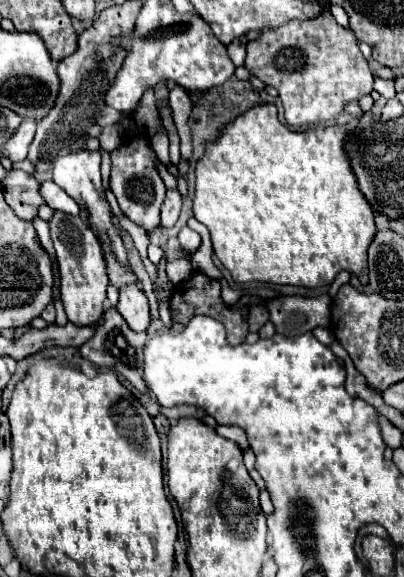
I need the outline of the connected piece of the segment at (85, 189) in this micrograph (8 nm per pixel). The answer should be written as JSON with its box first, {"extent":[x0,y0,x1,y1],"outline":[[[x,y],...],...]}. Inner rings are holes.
{"extent":[54,150,128,266],"outline":[[[94,150],[94,152],[70,152],[68,156],[62,156],[54,162],[54,182],[66,190],[76,202],[84,202],[90,210],[90,216],[92,218],[92,224],[100,230],[100,232],[106,232],[112,240],[112,248],[116,252],[116,258],[120,260],[120,264],[128,266],[128,256],[126,256],[126,250],[124,250],[124,244],[122,244],[122,238],[118,236],[118,230],[114,228],[112,220],[110,220],[110,204],[106,200],[106,194],[104,194],[104,188],[102,188],[102,178],[100,178],[100,152]]]}

